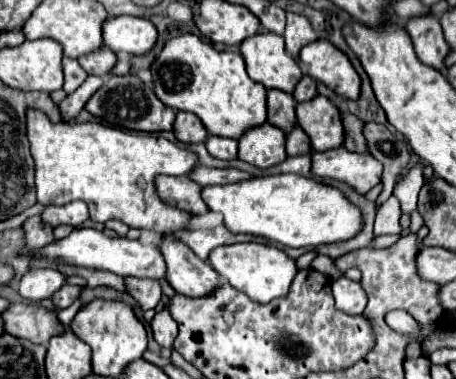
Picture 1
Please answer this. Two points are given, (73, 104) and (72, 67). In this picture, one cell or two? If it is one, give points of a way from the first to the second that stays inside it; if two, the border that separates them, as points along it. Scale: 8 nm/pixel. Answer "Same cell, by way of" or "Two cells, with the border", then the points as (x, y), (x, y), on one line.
Two cells, with the border (68, 94), (73, 93), (89, 76)

